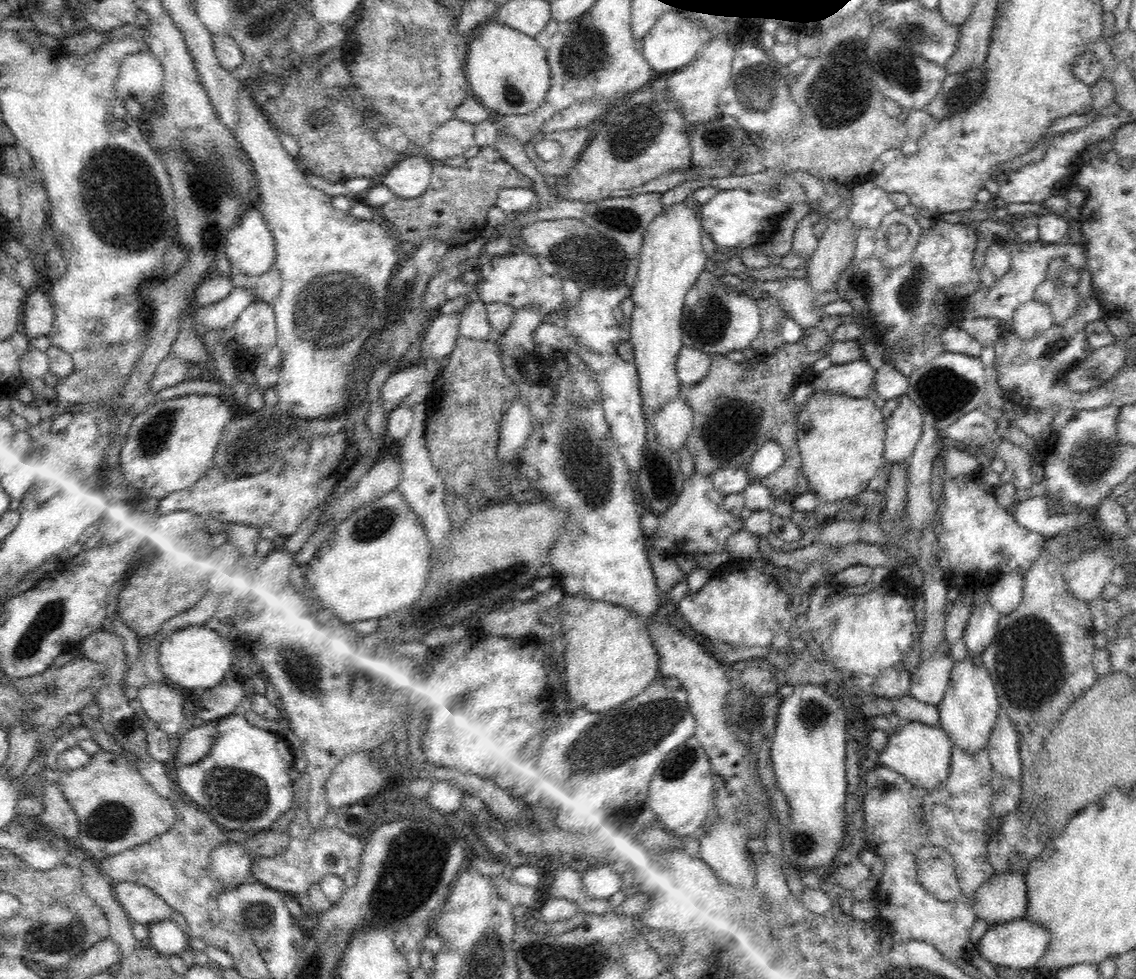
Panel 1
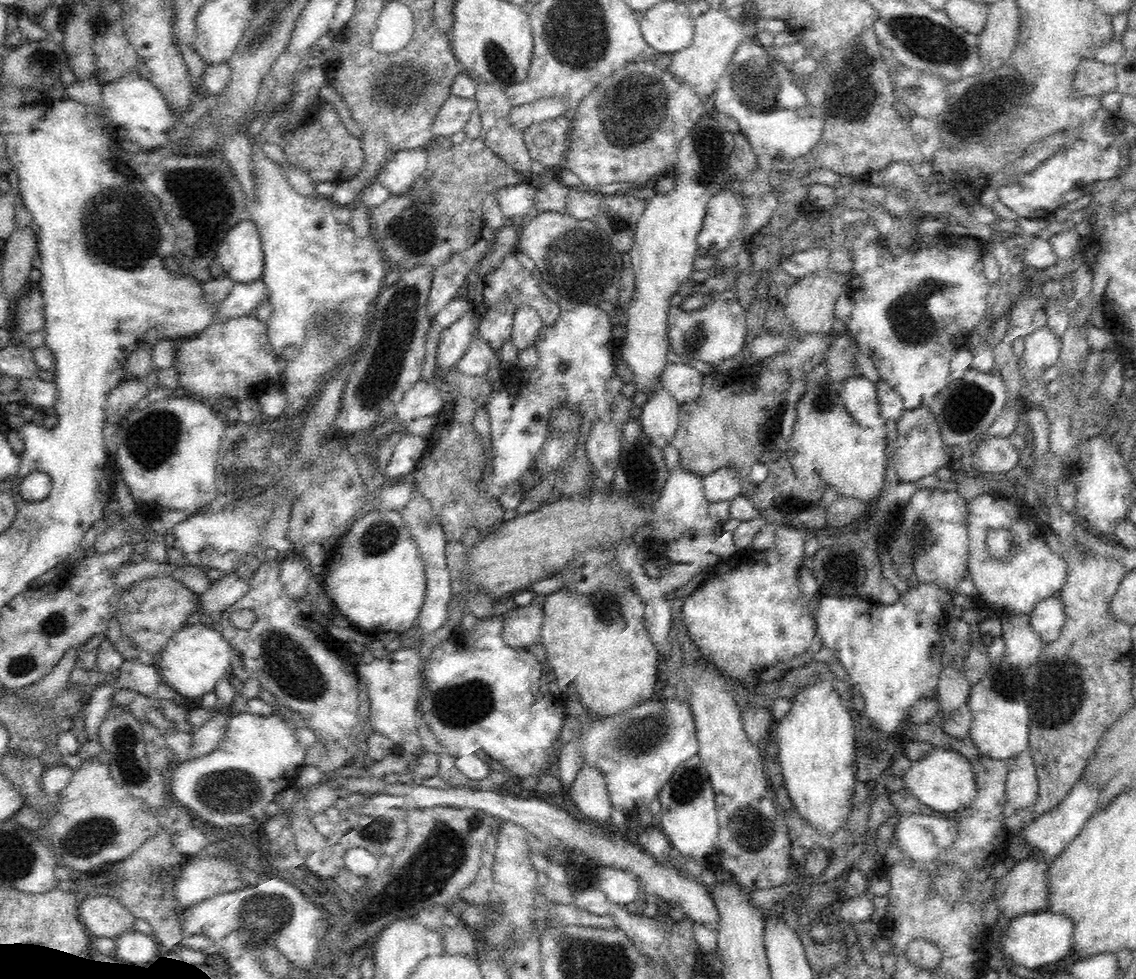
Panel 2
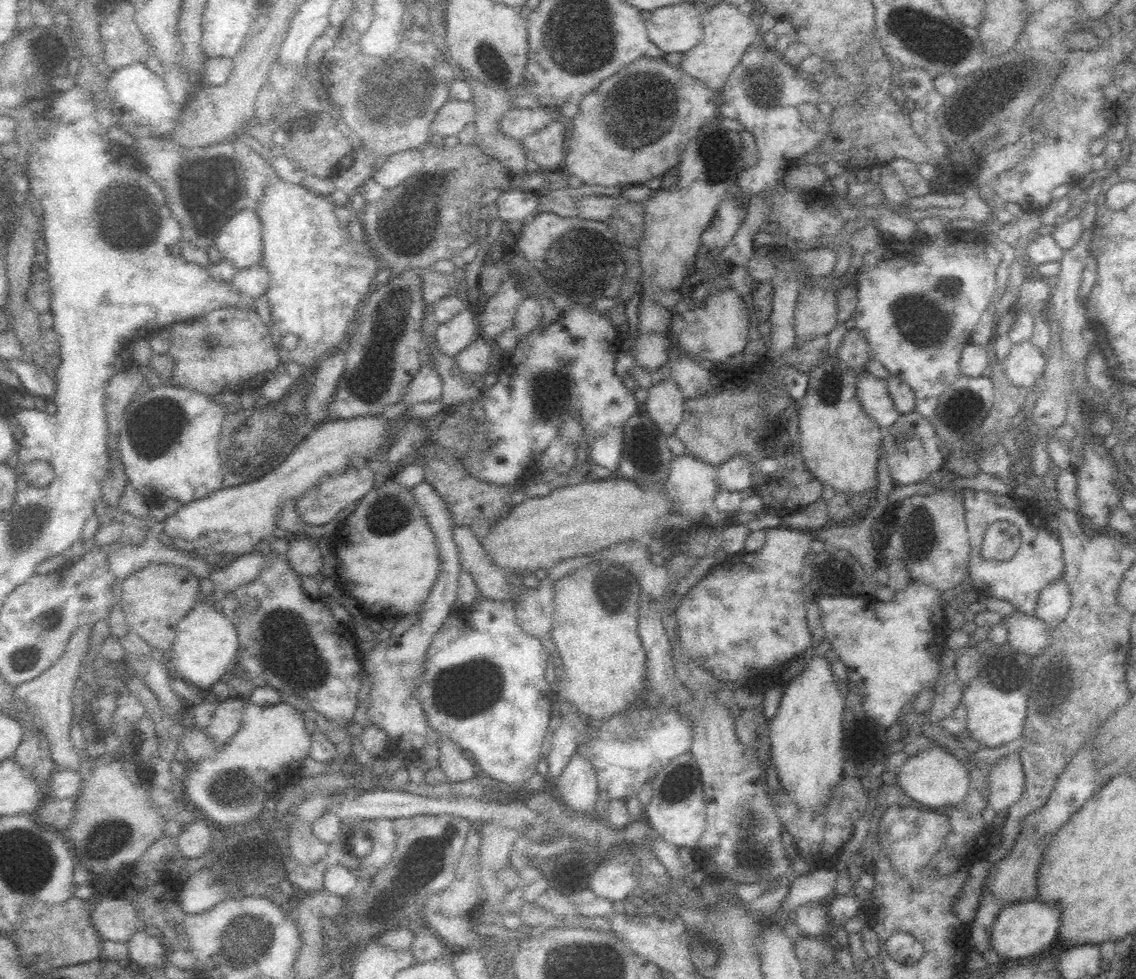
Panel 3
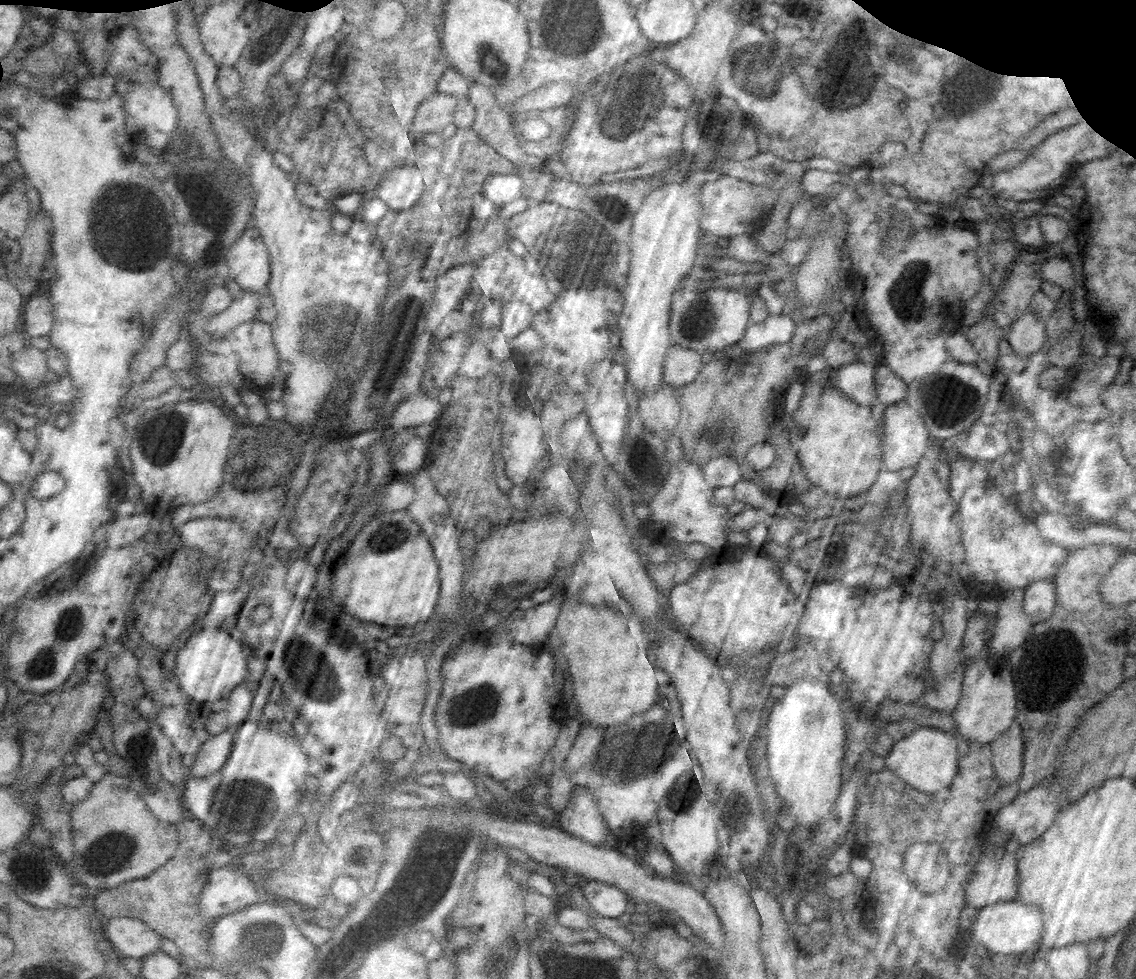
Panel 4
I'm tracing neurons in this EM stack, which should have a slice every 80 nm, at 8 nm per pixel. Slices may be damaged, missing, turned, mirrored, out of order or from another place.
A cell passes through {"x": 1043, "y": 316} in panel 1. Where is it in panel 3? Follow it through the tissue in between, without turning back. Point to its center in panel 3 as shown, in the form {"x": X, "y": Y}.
{"x": 1026, "y": 364}

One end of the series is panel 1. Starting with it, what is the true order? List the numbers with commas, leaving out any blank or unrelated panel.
1, 4, 2, 3

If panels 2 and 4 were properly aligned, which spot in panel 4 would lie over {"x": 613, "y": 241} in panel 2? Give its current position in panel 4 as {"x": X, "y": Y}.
{"x": 610, "y": 228}

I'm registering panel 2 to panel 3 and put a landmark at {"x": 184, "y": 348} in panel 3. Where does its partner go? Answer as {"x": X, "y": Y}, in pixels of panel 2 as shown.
{"x": 182, "y": 360}

